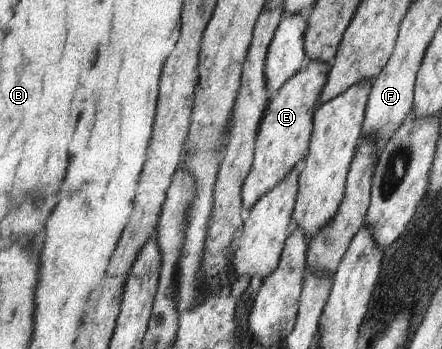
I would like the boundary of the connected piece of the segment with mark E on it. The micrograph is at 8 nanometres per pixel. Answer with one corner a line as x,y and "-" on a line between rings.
307,60
292,78
280,86
278,94
269,100
260,127
257,129
257,142
253,151
253,164
242,182
241,201
249,209
290,172
299,167
307,154
310,140
312,113
318,104
318,96
326,82
329,65
317,60

